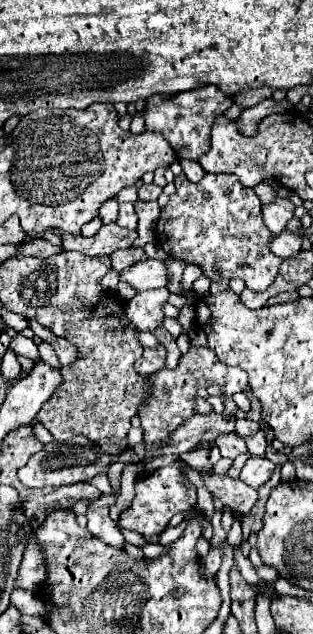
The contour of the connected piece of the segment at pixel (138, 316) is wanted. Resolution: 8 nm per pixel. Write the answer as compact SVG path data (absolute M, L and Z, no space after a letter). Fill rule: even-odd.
M167 288L138 292L125 306L128 318L136 330L155 330L163 326L165 318L162 307L168 301L170 292Z

